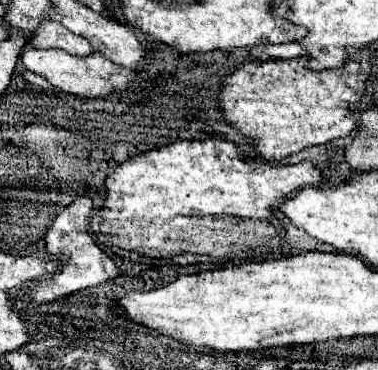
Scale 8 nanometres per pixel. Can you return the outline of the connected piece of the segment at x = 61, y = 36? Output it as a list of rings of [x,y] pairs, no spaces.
[[[43,21],[39,29],[29,39],[31,49],[63,49],[69,55],[89,55],[95,51],[91,45],[87,45],[87,39],[71,33],[61,23],[55,21]]]

